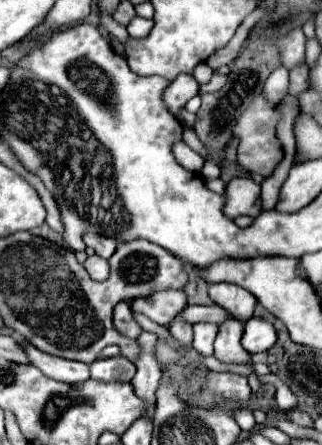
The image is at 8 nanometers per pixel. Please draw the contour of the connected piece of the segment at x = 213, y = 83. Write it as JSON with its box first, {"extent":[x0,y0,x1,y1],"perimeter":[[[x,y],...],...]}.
{"extent":[200,72,226,94],"perimeter":[[[214,72],[212,80],[210,80],[208,84],[202,84],[202,86],[200,86],[200,92],[202,92],[202,94],[204,94],[204,92],[216,92],[218,88],[222,88],[222,86],[224,86],[224,82],[226,82],[226,76],[224,76],[224,74]]]}

